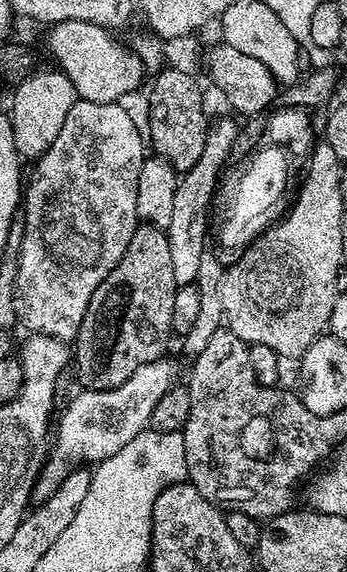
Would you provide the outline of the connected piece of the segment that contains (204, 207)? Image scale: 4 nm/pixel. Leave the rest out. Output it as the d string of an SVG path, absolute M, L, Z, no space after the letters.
M229 118L215 120L209 127L202 157L178 181L173 205L173 217L171 224L165 229L178 287L196 283L199 270L205 265L205 248L209 246L211 230L211 211L214 197L219 188L217 182L238 136L239 128L235 121Z

